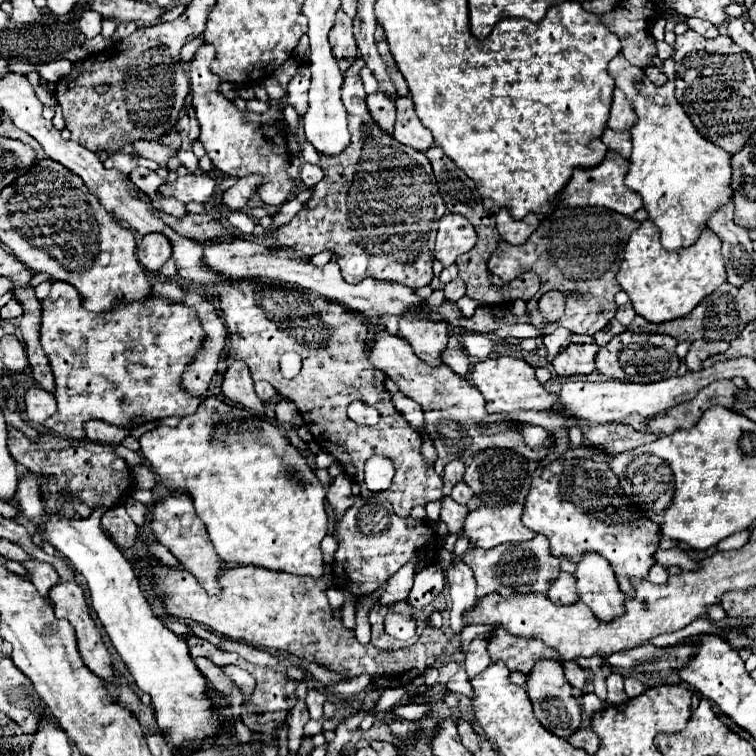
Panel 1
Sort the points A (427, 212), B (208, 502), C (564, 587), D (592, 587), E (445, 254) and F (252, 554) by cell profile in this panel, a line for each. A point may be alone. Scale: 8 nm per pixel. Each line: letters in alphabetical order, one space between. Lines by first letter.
A
B F
C
D
E

